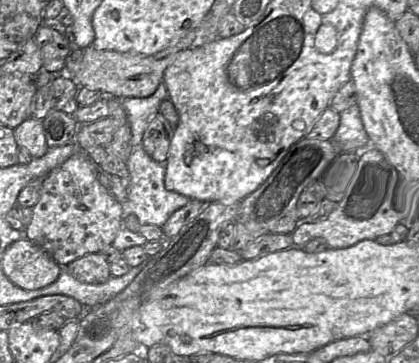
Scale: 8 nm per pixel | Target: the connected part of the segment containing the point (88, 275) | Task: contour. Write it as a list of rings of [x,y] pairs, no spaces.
[[[100,253],[86,254],[65,268],[75,279],[88,284],[104,283],[111,277],[109,263]]]

